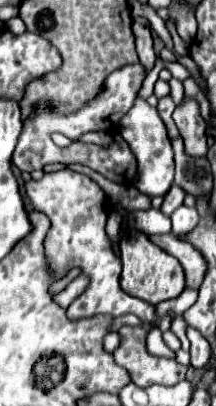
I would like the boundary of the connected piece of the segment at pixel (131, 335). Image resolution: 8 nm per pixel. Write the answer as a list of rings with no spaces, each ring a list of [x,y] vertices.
[[[142,326],[120,328],[120,346],[114,350],[114,360],[130,372],[134,384],[146,388],[152,384],[178,384],[184,380],[186,366],[178,364],[174,358],[152,356],[146,350],[148,330]]]

